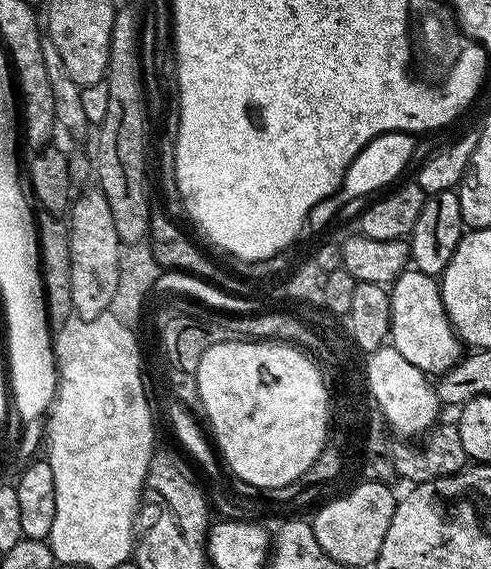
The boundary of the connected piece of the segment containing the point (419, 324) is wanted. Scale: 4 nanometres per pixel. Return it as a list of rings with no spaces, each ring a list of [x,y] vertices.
[[[415,269],[403,271],[390,285],[390,345],[429,377],[439,377],[462,358],[462,340],[452,327],[440,296],[439,282]]]

